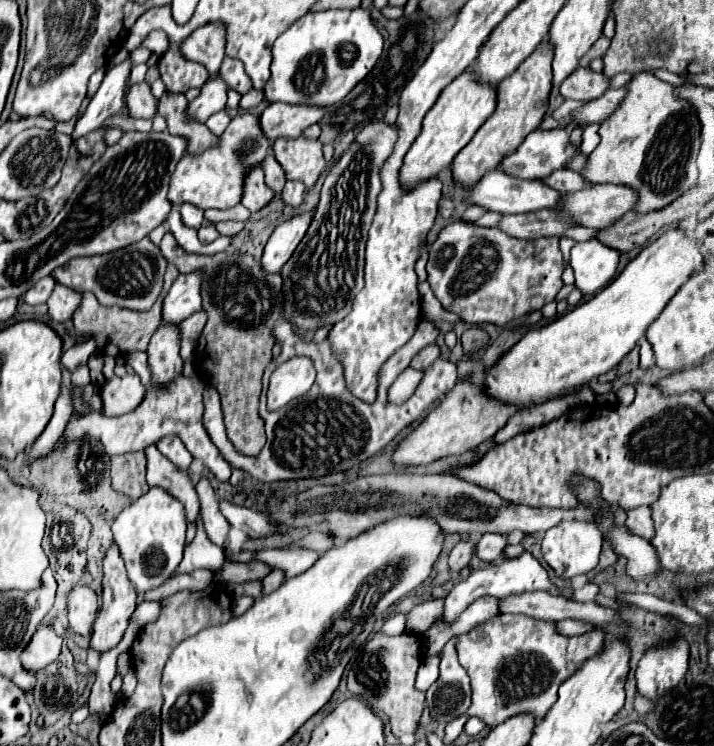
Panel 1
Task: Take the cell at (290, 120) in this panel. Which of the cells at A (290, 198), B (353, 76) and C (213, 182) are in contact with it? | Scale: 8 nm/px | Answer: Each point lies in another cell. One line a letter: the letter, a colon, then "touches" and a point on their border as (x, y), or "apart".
A: apart
B: touches (299, 103)
C: touches (263, 131)

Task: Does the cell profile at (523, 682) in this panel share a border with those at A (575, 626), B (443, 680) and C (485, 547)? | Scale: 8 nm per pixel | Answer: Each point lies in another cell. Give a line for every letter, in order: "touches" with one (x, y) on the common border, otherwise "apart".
A: touches (571, 636)
B: touches (466, 672)
C: apart

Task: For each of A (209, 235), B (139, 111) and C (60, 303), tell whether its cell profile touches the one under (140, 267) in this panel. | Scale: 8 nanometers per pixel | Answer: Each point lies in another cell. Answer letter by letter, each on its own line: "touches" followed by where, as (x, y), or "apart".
A: apart
B: apart
C: touches (69, 287)

